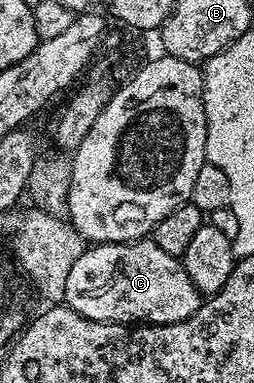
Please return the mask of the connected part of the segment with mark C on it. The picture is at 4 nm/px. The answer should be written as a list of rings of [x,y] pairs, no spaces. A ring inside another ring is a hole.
[[[139,240],[103,242],[86,248],[68,274],[64,302],[71,310],[80,312],[80,316],[97,322],[161,324],[179,322],[192,316],[198,311],[200,295],[179,259],[168,256],[168,252],[164,252],[164,248],[157,246],[153,240]]]

